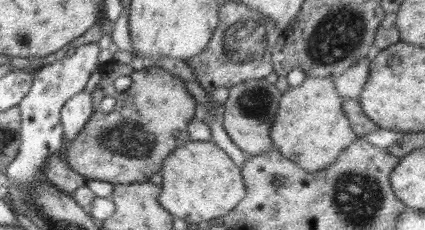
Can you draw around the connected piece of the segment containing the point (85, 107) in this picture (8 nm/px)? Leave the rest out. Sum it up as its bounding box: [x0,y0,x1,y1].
[60,90,94,141]

